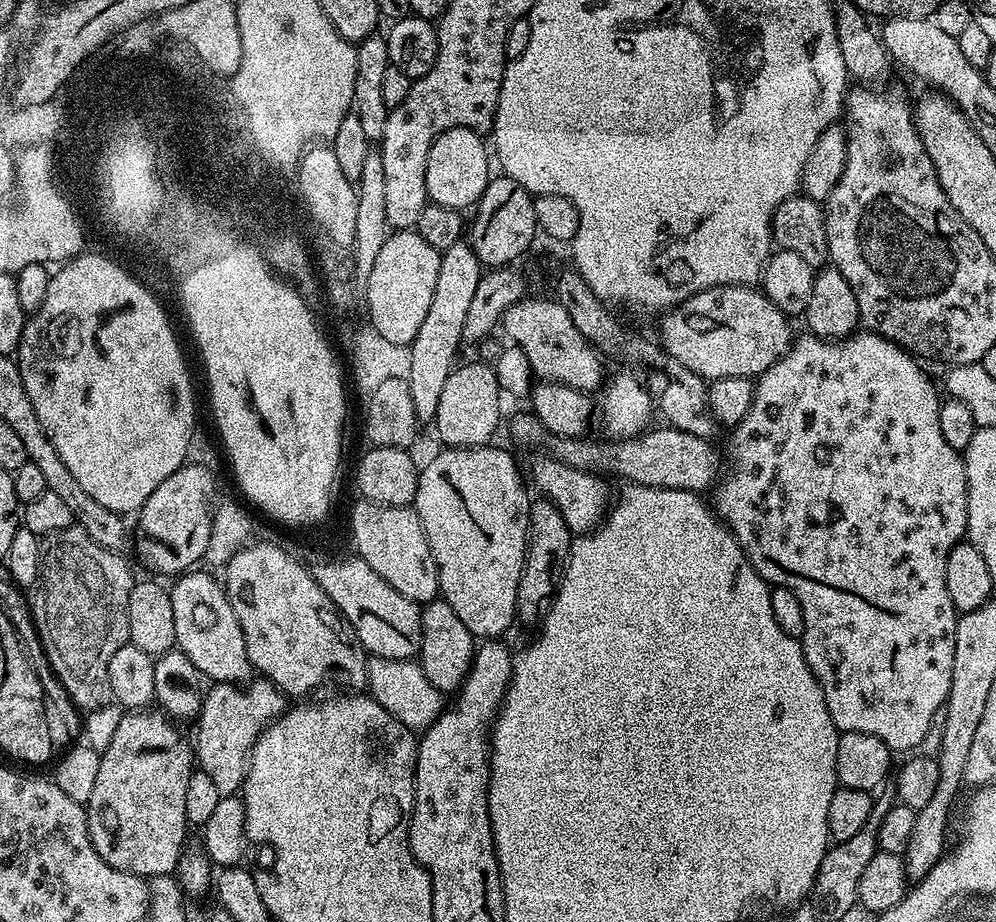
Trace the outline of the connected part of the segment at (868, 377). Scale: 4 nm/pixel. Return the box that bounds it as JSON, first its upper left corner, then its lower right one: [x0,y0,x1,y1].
[711,330,968,753]

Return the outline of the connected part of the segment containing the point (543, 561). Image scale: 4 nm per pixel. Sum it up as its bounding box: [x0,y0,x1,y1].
[516,498,574,625]

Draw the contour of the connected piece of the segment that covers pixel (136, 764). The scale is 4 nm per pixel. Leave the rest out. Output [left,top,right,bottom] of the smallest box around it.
[86,711,194,878]

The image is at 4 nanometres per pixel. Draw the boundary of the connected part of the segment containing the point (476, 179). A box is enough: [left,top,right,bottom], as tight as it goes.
[426,128,490,210]

